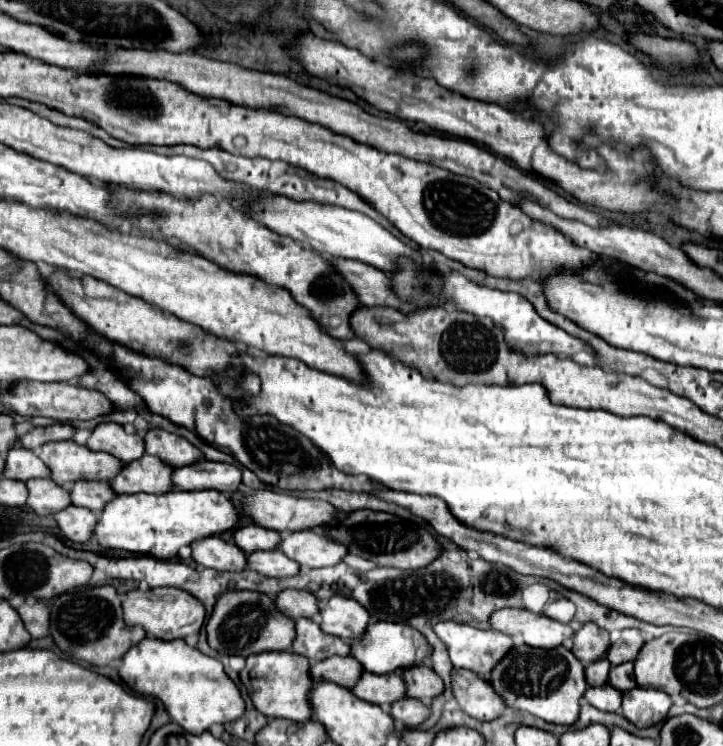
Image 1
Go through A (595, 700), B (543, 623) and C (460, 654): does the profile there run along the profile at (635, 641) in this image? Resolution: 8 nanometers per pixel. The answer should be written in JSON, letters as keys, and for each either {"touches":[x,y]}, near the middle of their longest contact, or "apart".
{"A":"apart","B":"apart","C":"apart"}

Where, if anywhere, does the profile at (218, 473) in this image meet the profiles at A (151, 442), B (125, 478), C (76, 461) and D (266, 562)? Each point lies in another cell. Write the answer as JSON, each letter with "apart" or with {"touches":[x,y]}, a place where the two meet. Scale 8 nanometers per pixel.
{"A":{"touches":[189,463]},"B":{"touches":[171,478]},"C":"apart","D":"apart"}

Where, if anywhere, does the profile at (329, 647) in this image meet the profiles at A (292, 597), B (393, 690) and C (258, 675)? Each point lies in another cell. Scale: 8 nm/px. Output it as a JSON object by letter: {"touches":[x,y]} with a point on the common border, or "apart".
{"A":{"touches":[306,617]},"B":"apart","C":{"touches":[301,655]}}

